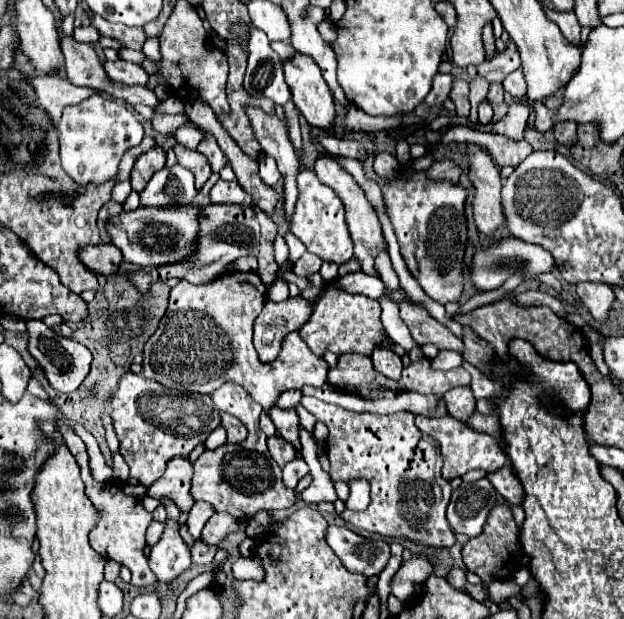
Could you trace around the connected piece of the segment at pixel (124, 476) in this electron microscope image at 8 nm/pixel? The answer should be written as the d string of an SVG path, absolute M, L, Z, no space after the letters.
M117 452L113 456L113 478L115 480L120 480L120 482L126 482L130 478L129 467L125 463L123 456L120 452Z

